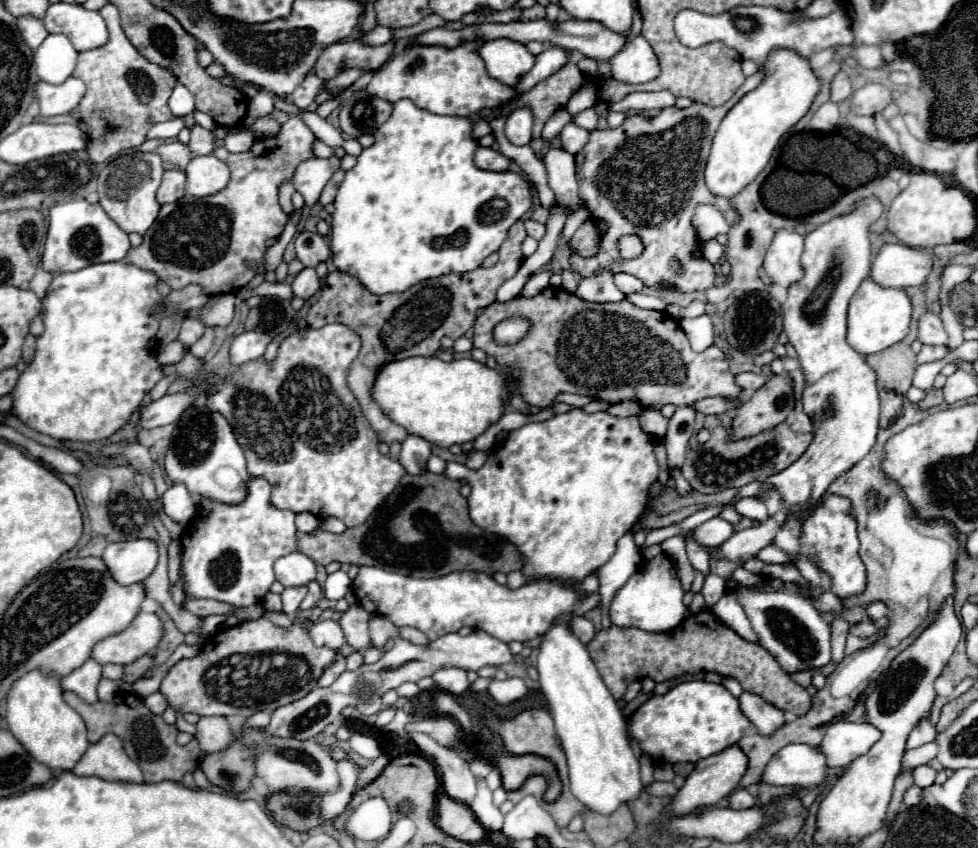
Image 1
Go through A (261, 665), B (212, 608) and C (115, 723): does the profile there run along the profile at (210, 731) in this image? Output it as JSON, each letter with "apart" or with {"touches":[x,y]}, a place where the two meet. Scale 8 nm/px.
{"A":{"touches":[215,715]},"B":"apart","C":{"touches":[198,746]}}

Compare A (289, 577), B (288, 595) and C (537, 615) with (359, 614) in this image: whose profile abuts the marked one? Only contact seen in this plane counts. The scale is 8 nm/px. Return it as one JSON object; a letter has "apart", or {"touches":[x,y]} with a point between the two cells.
{"A":"apart","B":"apart","C":{"touches":[363,607]}}

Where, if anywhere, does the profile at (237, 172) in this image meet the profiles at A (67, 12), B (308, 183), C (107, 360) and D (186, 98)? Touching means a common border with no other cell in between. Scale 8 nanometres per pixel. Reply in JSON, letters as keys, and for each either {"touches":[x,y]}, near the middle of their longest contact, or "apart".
{"A":"apart","B":{"touches":[301,164]},"C":{"touches":[143,268]},"D":"apart"}

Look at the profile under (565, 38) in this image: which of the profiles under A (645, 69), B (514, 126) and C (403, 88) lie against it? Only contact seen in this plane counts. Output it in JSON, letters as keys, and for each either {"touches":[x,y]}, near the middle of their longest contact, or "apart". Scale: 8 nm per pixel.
{"A":{"touches":[618,51]},"B":"apart","C":{"touches":[447,46]}}

